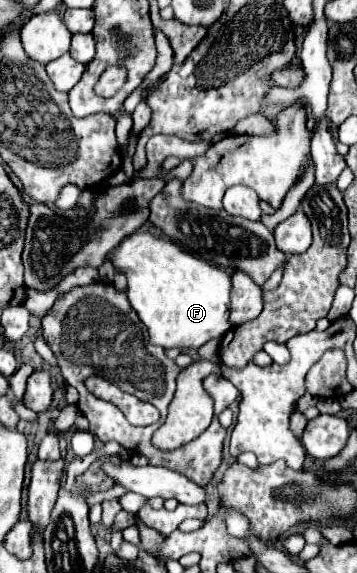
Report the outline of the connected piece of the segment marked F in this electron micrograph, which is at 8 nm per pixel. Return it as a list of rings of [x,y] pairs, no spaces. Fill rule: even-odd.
[[[141,231],[123,239],[113,251],[113,265],[127,275],[127,297],[147,327],[153,345],[199,349],[229,331],[231,279],[223,269],[185,253],[169,239],[157,239]]]

